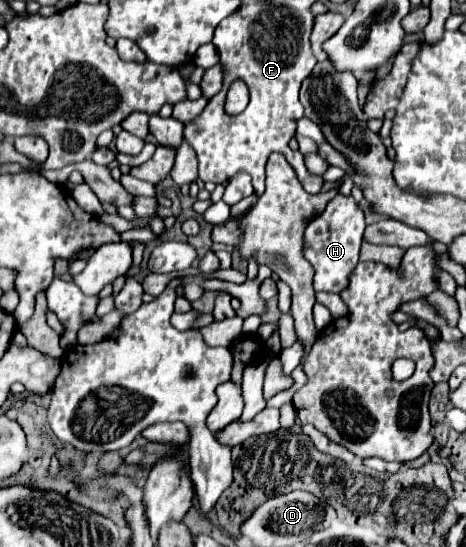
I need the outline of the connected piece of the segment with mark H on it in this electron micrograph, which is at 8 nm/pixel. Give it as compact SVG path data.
M337 193L325 211L313 219L305 231L305 257L315 269L315 291L341 293L349 285L349 277L359 263L359 247L365 231L365 215L353 195Z

